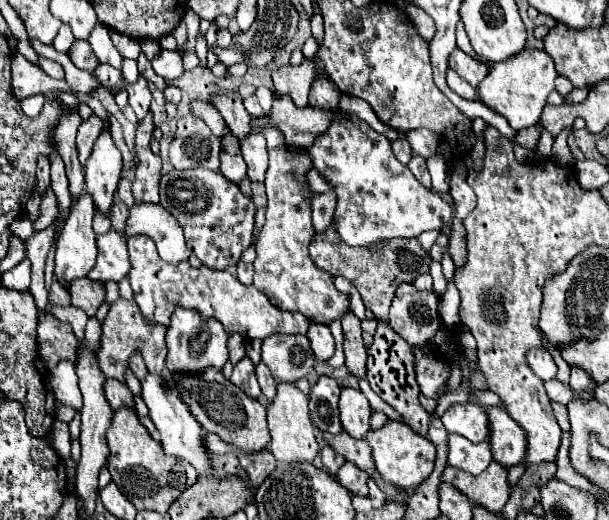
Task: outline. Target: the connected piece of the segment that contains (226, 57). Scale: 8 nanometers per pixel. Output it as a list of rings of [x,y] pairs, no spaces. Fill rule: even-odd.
[[[214,46],[214,48],[212,48],[212,52],[216,52],[216,54],[218,54],[218,58],[220,58],[220,62],[222,62],[224,66],[232,66],[232,64],[236,64],[236,62],[246,62],[246,58],[244,58],[244,56],[240,56],[242,52],[240,52],[240,50],[236,52],[232,46],[230,46],[230,48],[226,48],[226,50],[222,50],[222,48]]]

